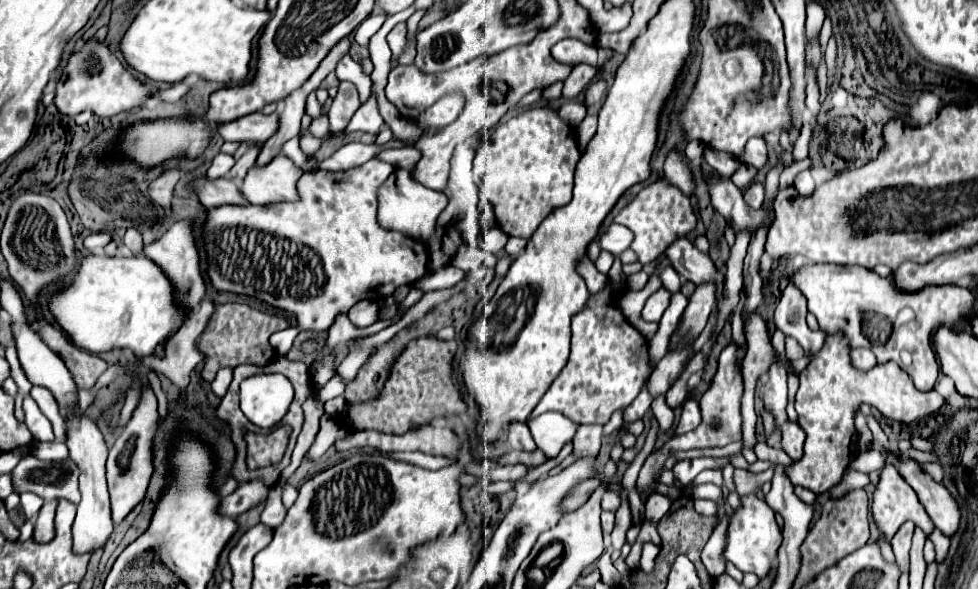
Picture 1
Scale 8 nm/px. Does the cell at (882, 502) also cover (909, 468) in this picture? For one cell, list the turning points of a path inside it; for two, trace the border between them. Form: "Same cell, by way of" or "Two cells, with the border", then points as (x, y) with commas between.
Two cells, with the border (885, 466), (892, 464), (893, 467), (897, 468), (903, 479), (917, 493), (921, 505), (927, 511), (927, 515), (933, 520), (936, 528)

